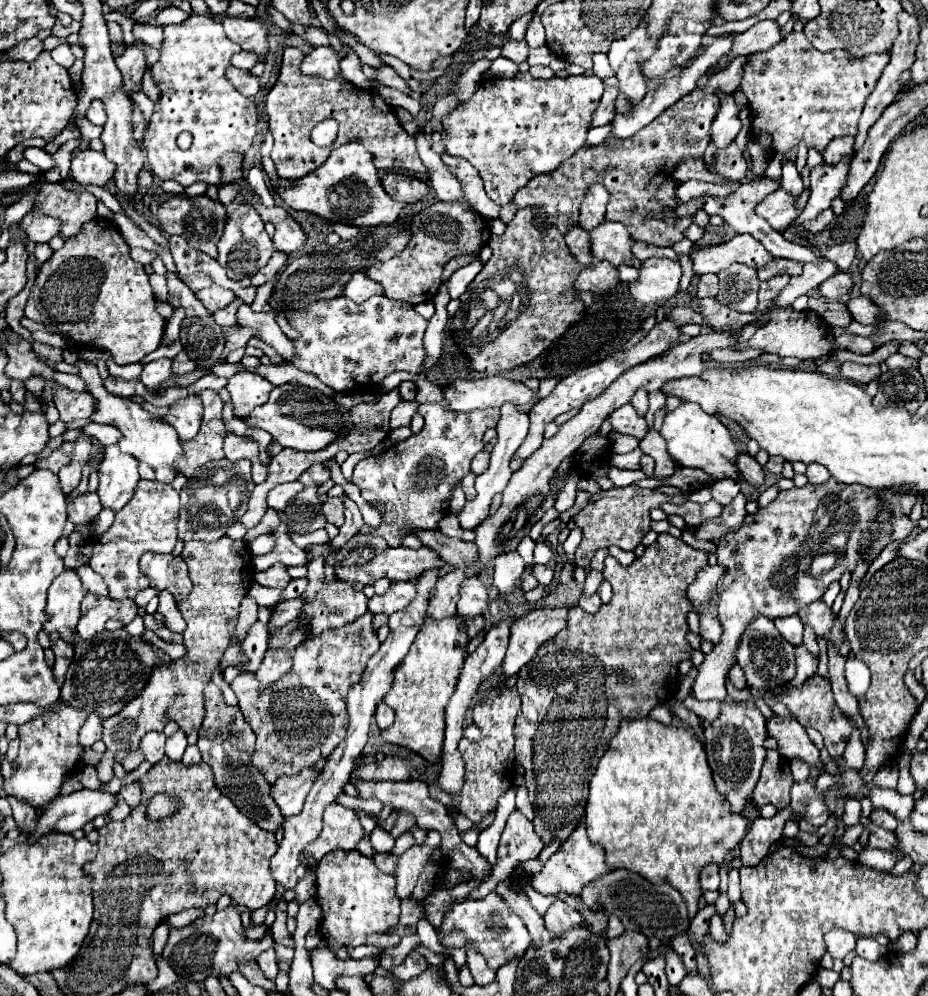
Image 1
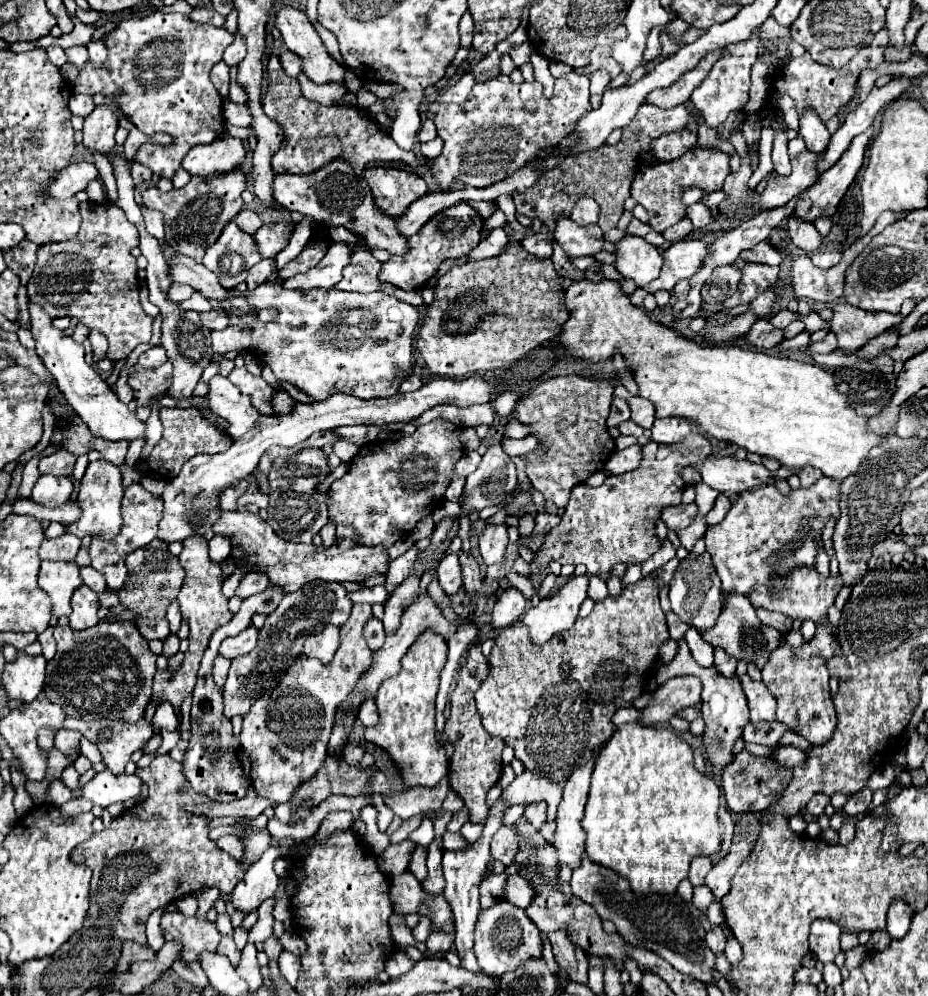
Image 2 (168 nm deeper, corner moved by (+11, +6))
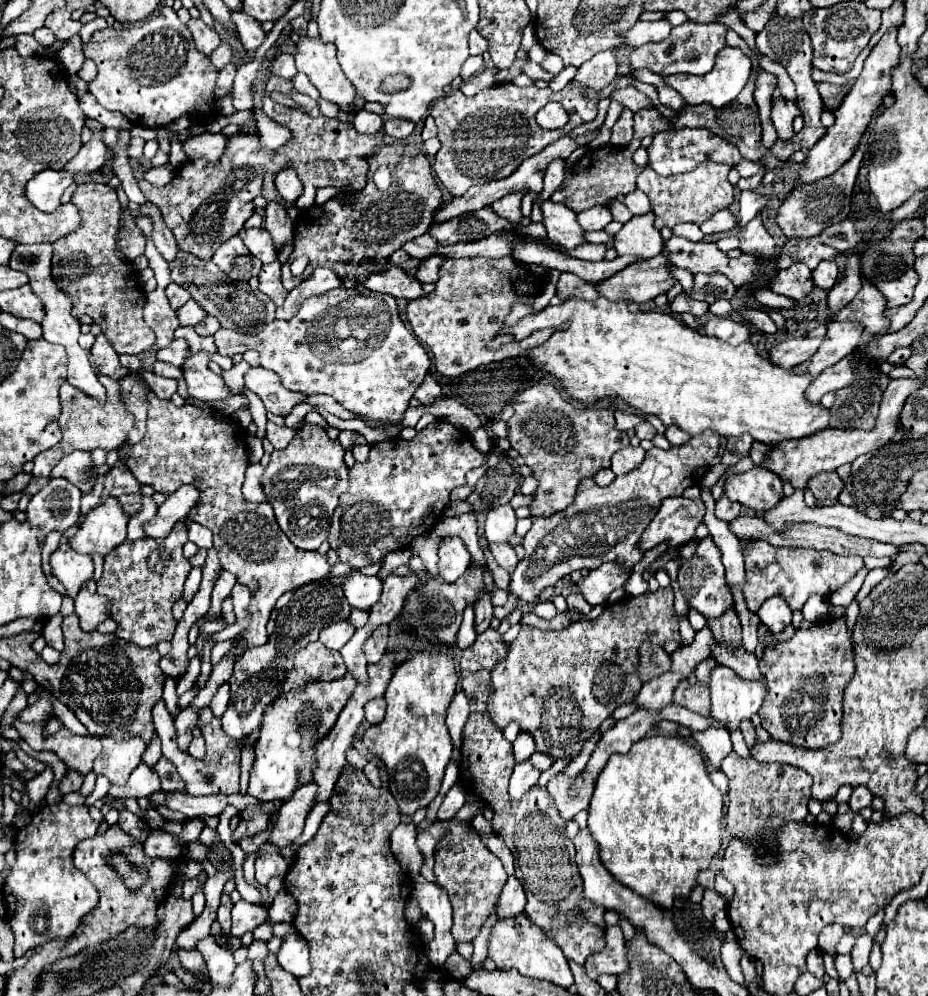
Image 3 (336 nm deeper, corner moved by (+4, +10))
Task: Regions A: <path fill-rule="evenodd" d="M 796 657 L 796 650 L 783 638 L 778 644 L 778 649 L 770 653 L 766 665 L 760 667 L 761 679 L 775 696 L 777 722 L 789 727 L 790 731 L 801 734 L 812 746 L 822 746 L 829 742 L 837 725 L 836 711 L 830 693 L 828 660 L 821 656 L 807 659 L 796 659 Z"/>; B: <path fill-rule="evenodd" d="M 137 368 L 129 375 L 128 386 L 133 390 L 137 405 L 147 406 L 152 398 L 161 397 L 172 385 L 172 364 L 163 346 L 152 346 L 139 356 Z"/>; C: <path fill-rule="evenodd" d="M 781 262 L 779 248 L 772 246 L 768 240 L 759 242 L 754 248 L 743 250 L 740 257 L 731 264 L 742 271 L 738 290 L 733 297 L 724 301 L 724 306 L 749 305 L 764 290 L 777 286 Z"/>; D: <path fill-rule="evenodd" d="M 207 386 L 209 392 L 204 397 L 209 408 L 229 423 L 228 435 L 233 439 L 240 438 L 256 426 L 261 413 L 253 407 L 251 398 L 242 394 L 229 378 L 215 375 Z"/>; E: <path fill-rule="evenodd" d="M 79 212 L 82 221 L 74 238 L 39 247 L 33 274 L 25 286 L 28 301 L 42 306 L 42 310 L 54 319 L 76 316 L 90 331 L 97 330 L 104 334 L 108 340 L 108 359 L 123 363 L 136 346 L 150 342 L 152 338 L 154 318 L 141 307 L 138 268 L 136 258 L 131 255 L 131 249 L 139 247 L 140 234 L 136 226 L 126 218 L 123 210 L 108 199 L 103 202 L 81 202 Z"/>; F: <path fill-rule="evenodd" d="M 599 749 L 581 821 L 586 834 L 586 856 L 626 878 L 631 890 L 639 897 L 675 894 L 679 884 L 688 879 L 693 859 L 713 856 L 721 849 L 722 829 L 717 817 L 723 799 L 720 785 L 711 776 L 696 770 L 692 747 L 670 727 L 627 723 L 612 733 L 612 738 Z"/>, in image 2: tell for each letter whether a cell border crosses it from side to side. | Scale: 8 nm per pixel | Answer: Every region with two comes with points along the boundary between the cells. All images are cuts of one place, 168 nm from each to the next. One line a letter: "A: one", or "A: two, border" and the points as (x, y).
A: one
B: two, border (168, 361), (156, 367), (137, 368)
C: two, border (740, 257), (748, 261), (778, 266)
D: one
E: one
F: one

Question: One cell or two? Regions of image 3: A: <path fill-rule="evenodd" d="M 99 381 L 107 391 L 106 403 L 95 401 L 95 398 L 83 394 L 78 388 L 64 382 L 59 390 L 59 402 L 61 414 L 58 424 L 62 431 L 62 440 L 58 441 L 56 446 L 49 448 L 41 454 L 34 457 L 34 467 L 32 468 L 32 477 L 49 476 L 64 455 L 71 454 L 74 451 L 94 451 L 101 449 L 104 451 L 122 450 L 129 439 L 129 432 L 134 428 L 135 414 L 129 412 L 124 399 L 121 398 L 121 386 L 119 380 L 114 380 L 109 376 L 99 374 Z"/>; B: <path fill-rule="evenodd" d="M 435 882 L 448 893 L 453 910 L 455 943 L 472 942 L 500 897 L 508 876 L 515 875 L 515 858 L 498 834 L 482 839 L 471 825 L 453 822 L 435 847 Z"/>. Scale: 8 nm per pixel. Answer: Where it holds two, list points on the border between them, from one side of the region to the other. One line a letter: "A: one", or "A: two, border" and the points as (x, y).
A: one
B: two, border (483, 839), (482, 842), (501, 861), (509, 875)

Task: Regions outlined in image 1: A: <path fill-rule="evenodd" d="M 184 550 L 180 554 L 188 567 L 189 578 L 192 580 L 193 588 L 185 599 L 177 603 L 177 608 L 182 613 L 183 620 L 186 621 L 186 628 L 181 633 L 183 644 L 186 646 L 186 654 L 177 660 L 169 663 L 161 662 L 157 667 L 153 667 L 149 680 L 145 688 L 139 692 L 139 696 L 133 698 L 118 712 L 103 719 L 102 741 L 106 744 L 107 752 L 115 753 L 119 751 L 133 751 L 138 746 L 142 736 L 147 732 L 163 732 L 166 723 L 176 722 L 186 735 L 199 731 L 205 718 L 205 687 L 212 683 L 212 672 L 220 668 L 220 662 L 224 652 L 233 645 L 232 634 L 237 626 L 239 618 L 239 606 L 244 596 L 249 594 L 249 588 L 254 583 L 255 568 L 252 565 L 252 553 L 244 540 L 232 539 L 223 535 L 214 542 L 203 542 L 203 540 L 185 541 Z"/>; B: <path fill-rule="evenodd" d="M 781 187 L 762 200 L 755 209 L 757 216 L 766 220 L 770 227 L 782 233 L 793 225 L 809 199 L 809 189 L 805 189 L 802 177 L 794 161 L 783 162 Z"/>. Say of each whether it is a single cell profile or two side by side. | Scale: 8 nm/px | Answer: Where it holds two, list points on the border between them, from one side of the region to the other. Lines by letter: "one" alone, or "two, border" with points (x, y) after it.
A: one
B: two, border (781, 187), (791, 195), (800, 195), (805, 189)

